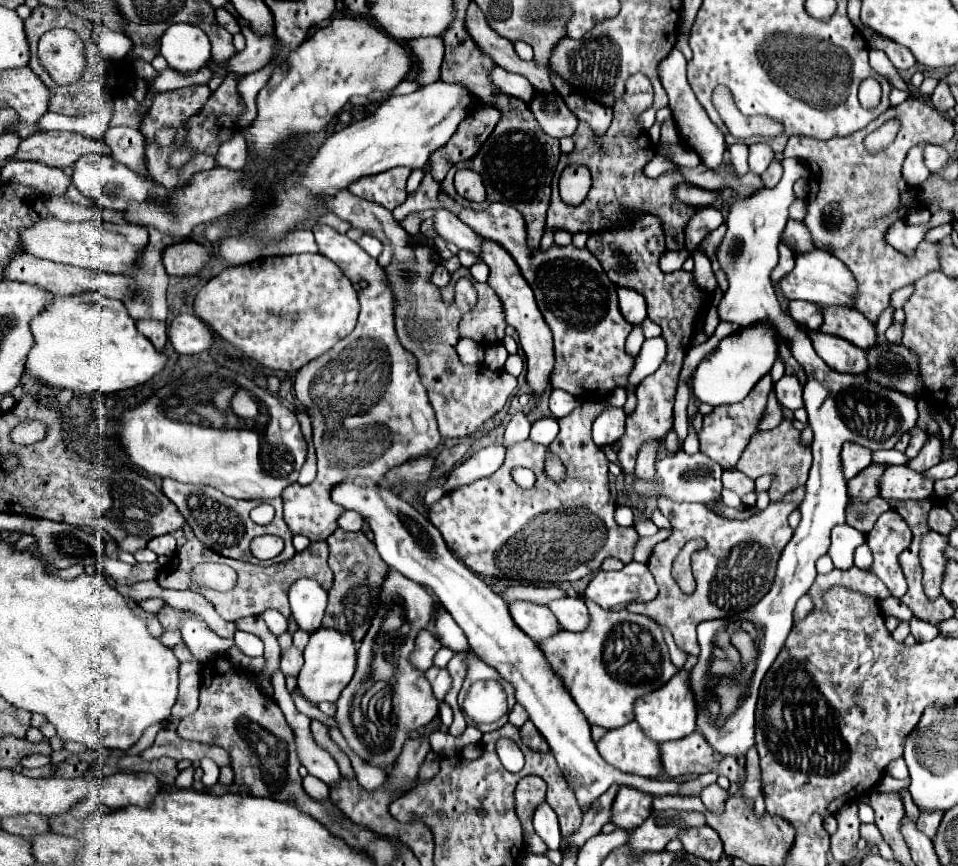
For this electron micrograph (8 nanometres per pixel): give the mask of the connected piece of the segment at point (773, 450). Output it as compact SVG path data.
M784 419L782 422L772 431L754 433L736 465L736 469L748 475L750 479L756 479L760 475L772 475L772 485L768 489L768 495L770 495L770 501L774 503L782 501L786 493L792 493L794 489L802 487L806 483L806 475L812 465L811 446L802 444L801 432L792 425L791 420Z

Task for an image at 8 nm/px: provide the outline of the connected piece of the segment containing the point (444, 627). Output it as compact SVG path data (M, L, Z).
M438 611L436 613L436 635L440 637L442 645L452 649L454 653L466 651L466 635L460 631L460 627L456 625L456 621L446 613L446 611Z

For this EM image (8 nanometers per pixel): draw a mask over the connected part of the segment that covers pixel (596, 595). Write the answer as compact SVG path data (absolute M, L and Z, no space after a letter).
M632 561L622 571L598 571L580 597L594 601L602 609L626 609L626 605L632 601L646 603L646 601L652 601L656 595L658 595L658 587L656 587L654 577L648 571L648 567Z

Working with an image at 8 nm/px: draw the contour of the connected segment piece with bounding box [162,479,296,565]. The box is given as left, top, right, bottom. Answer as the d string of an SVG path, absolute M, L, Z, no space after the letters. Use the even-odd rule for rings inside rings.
M164 479L162 491L182 511L182 515L186 517L186 523L190 523L196 537L206 547L210 547L212 551L218 551L224 557L232 557L232 559L240 559L240 561L248 561L248 563L256 563L256 565L272 565L272 563L278 563L278 561L288 561L288 559L292 559L296 555L296 551L292 547L292 535L288 535L288 527L286 527L286 523L282 519L282 497L270 499L272 507L276 509L276 517L274 517L274 521L270 525L260 527L260 525L252 523L252 519L248 517L248 513L256 505L260 505L260 501L238 501L238 499L226 497L224 493L220 493L220 491L216 491L212 487L184 485L184 483L176 483L174 479ZM260 535L278 535L278 537L284 539L284 549L278 557L274 557L274 561L260 561L260 559L256 559L252 555L250 541L254 537L260 537Z

